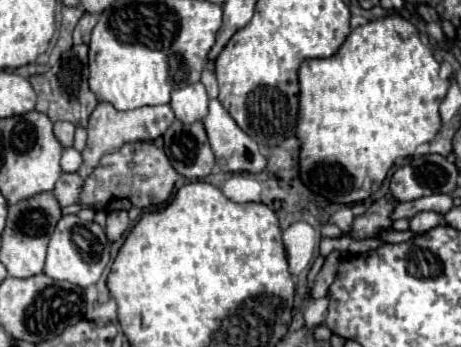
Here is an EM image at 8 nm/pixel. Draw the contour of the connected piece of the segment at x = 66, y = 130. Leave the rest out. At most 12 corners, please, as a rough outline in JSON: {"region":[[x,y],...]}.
{"region":[[54,123],[54,135],[64,147],[72,147],[74,123]]}

